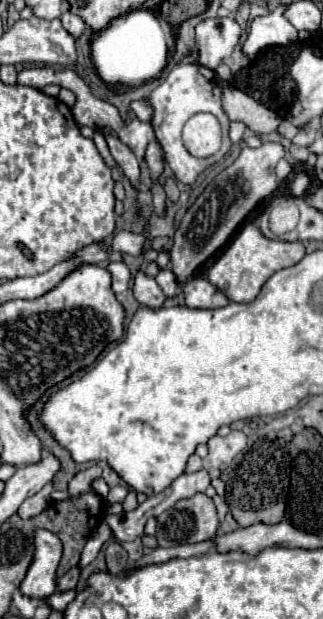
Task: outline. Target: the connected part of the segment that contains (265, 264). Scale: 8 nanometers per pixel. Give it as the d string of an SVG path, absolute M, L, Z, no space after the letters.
M245 224L235 240L229 244L229 248L219 256L219 260L207 270L205 278L221 288L225 296L231 302L253 302L257 294L261 292L263 284L283 268L289 268L297 264L305 256L305 246L301 242L281 242L281 240L269 240L261 234L261 230L255 224Z

